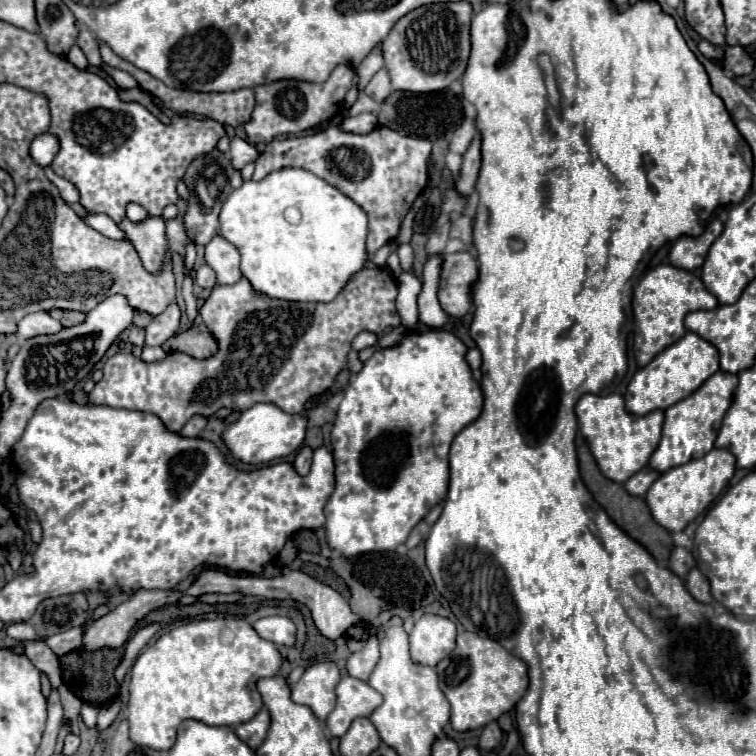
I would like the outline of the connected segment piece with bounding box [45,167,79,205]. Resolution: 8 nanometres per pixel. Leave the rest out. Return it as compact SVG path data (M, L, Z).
M45 167L45 175L47 175L47 179L49 179L51 183L55 183L55 185L57 185L57 189L59 189L59 193L61 193L63 201L67 201L69 205L79 201L79 193L77 193L75 185L71 185L67 179L63 179L63 177L55 175L55 173L51 171L51 167Z

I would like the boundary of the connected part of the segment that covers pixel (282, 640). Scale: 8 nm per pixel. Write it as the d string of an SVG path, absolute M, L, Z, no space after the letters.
M265 617L265 619L259 619L259 621L253 623L253 629L257 631L259 637L275 643L277 647L295 643L295 625L287 617Z

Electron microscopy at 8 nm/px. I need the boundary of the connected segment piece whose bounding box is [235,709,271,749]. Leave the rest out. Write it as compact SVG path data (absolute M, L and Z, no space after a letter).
M261 709L249 723L241 723L235 727L235 733L241 741L245 741L251 749L257 749L265 737L267 737L267 731L269 731L269 725L271 725L271 715L267 709Z

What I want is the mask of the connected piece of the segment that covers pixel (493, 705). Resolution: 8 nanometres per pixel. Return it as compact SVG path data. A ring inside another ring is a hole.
M471 631L457 635L457 645L445 661L437 665L439 687L451 705L451 725L455 731L479 729L499 715L511 711L523 697L529 677L527 663L505 651L497 641Z

